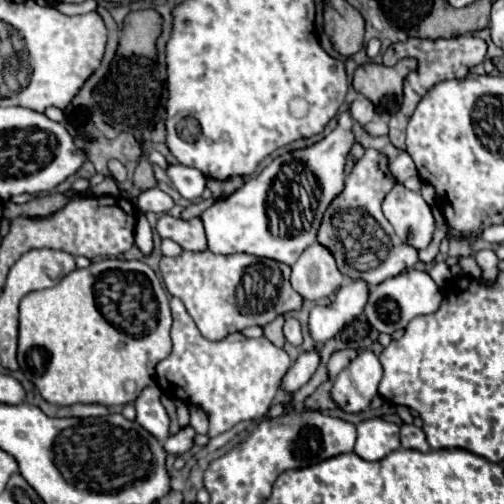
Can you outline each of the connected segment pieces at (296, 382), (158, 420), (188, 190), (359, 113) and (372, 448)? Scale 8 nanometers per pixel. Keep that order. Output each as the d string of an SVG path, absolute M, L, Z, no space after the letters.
M319 348L301 352L299 358L295 360L295 364L287 370L281 386L283 386L289 394L293 394L295 390L299 390L299 388L315 374L319 362L321 362L321 350L319 350Z
M145 388L141 396L135 400L135 410L137 424L141 424L159 442L163 442L169 436L169 416L159 398L161 398L159 388Z
M167 164L165 172L171 178L175 190L183 198L193 200L193 198L199 198L203 194L207 178L197 168L189 168L189 166L183 166L183 164Z
M363 96L357 98L351 104L349 112L351 112L351 118L357 120L359 124L369 124L375 118L375 106L373 106L373 102L367 100L367 98L363 98Z
M369 418L357 424L357 442L355 454L365 460L381 460L389 452L397 450L399 444L399 426L383 418Z

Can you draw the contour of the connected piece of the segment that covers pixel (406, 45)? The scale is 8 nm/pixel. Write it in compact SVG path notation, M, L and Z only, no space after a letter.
M463 34L457 38L449 38L449 40L427 40L427 38L407 38L403 42L395 42L389 46L389 50L407 50L405 56L415 58L417 60L417 68L413 72L409 72L409 76L405 78L405 98L401 104L401 110L395 114L395 118L389 120L389 136L391 136L391 144L399 150L407 150L405 148L405 128L407 122L411 120L419 100L439 82L451 80L451 78L465 78L469 74L471 68L479 66L485 60L487 54L487 44L485 40L481 40L479 36L473 34Z

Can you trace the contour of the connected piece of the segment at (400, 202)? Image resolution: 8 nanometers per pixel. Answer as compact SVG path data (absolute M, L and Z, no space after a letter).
M395 184L383 200L383 214L403 242L417 250L429 244L435 218L421 192L413 192L401 184Z

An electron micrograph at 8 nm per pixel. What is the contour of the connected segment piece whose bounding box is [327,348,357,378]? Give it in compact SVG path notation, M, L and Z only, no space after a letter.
M347 348L347 350L337 350L337 352L333 352L331 354L331 358L329 358L329 362L327 362L327 370L329 370L329 376L331 378L335 378L353 358L357 356L357 352L355 350L351 350L351 348Z

